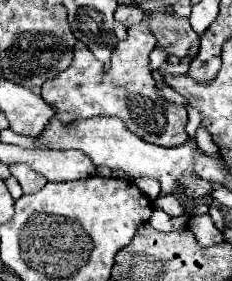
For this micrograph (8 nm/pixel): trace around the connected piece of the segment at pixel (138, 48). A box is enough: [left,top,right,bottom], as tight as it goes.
[41,19,189,147]

